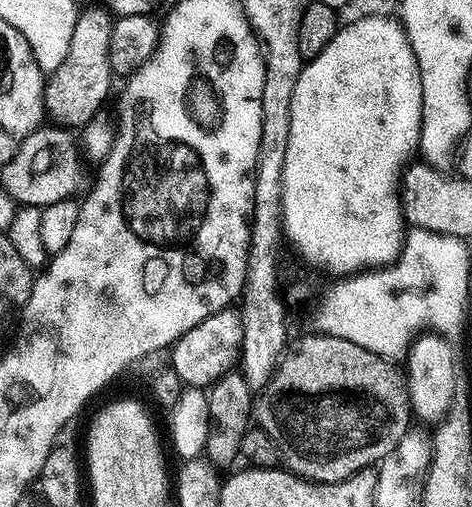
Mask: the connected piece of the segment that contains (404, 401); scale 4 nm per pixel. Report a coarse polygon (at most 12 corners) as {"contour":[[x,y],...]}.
{"contour":[[321,333],[287,346],[286,461],[374,467],[411,430],[401,370]]}

